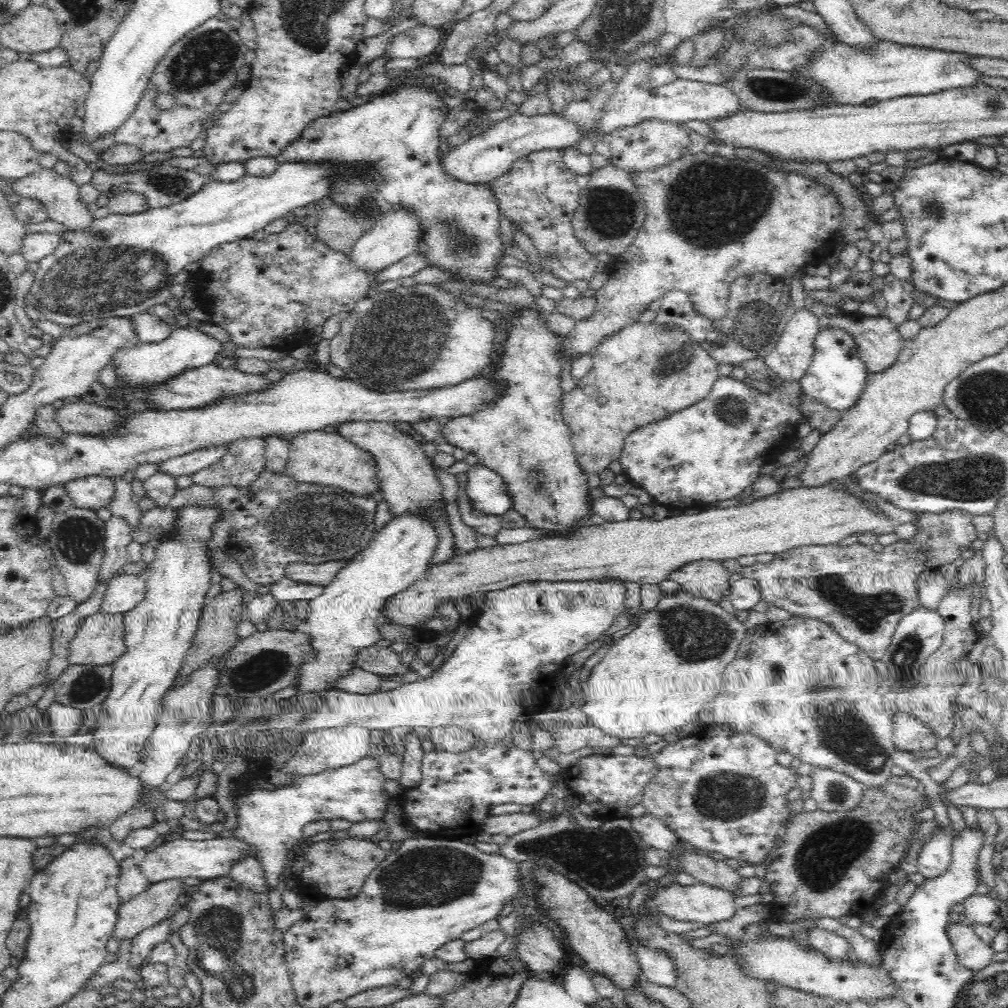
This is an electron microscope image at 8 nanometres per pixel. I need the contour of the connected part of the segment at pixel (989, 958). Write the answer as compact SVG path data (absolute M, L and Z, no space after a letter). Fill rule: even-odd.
M963 920L948 922L946 934L951 940L957 961L962 966L975 972L994 962L995 951L980 939L972 925L966 924Z

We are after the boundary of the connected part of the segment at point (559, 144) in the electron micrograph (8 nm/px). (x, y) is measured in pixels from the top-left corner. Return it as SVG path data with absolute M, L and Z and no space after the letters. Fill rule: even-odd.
M516 112L509 117L493 123L488 130L470 137L454 147L442 160L446 175L466 184L489 184L507 174L511 166L521 158L536 151L546 149L561 150L575 145L582 138L582 131L563 116L546 113L527 116Z

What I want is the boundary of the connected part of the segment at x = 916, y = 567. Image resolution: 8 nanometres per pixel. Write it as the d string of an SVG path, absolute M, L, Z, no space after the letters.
M958 509L940 514L918 513L914 522L918 527L917 533L909 541L899 540L885 546L880 553L876 553L870 545L860 542L847 546L840 546L838 543L808 544L780 552L767 564L757 562L744 567L736 559L728 559L723 561L723 565L732 573L738 572L744 577L757 580L764 602L787 610L793 617L808 617L828 624L844 640L865 650L871 660L878 661L884 657L890 646L898 620L920 605L916 589L918 574L954 562L961 556L960 548L970 545L974 539L980 537L972 525L972 518L969 512Z

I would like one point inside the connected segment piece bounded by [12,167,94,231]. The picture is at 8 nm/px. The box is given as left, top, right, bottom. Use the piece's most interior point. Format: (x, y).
(59, 194)

